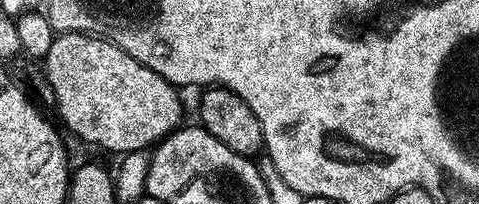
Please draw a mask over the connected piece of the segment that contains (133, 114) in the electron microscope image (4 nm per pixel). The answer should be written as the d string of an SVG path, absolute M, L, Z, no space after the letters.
M63 31L55 34L52 41L52 49L48 49L44 60L46 66L45 82L50 84L52 93L54 94L54 103L58 107L58 115L66 122L66 127L74 135L79 135L86 143L91 143L94 147L103 147L106 151L118 151L117 153L125 153L128 151L143 151L151 148L154 144L166 138L171 131L177 131L182 119L182 99L179 88L173 83L169 83L164 77L160 77L152 69L148 69L144 65L140 65L140 61L136 61L136 57L128 57L128 53L124 53L124 49L120 49L116 44L110 43L104 38L88 35L80 31Z

